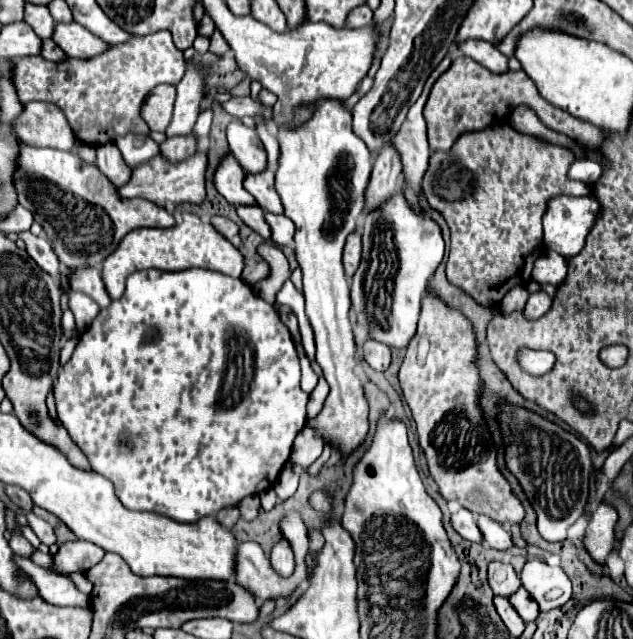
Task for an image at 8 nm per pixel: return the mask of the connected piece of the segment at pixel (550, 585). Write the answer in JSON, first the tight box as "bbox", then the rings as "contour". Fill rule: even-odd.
{"bbox":[522,558,572,610],"contour":[[[530,558],[522,568],[522,586],[538,602],[540,610],[552,610],[566,604],[572,596],[568,576],[560,566],[552,568],[538,558]]]}

